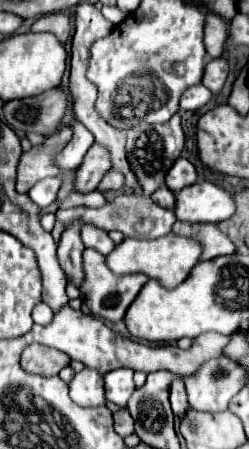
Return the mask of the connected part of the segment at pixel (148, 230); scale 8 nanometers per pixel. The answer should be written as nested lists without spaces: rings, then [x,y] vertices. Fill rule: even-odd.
[[[122,193],[114,201],[108,201],[104,207],[90,209],[90,207],[72,207],[72,209],[58,209],[56,219],[68,227],[72,223],[92,223],[96,227],[102,227],[104,231],[120,231],[124,237],[136,237],[136,239],[156,239],[162,235],[168,235],[172,231],[172,225],[176,221],[174,211],[160,207],[150,197],[142,193]]]

